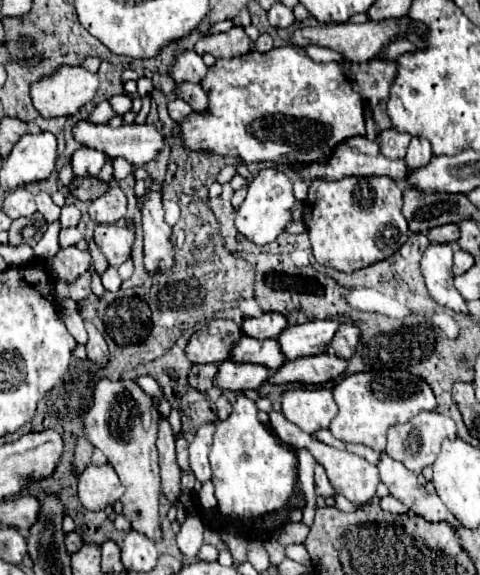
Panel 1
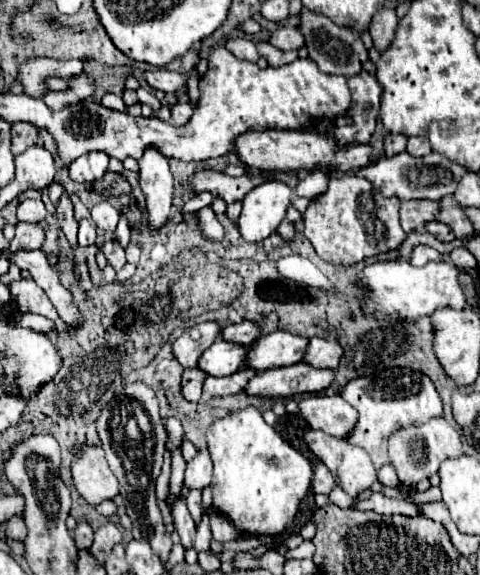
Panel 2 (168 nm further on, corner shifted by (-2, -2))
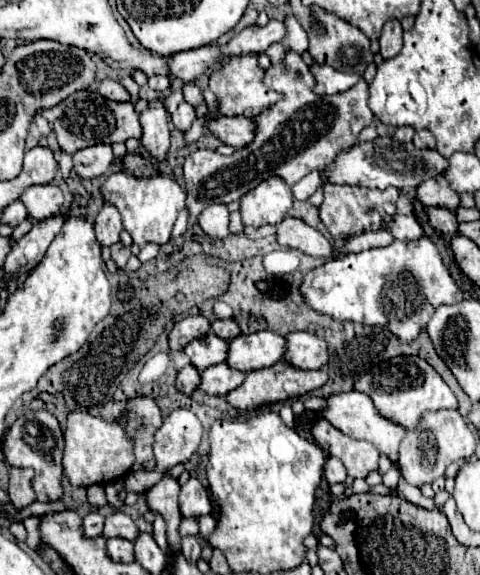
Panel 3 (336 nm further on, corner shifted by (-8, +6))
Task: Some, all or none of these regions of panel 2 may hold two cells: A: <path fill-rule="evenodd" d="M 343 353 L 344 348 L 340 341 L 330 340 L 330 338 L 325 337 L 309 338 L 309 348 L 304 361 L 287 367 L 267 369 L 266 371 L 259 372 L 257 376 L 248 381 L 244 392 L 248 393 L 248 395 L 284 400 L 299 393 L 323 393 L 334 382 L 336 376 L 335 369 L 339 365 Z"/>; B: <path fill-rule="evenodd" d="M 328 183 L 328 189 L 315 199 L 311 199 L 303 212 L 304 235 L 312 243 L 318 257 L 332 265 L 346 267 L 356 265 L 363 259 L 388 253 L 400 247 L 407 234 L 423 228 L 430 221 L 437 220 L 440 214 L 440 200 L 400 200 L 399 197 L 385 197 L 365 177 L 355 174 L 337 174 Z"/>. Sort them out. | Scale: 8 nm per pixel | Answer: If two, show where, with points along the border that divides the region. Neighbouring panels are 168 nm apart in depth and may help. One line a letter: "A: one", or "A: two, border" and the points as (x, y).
A: two, border (304, 361), (318, 368), (334, 369)
B: two, border (402, 201), (400, 203), (398, 219), (400, 226), (407, 233)

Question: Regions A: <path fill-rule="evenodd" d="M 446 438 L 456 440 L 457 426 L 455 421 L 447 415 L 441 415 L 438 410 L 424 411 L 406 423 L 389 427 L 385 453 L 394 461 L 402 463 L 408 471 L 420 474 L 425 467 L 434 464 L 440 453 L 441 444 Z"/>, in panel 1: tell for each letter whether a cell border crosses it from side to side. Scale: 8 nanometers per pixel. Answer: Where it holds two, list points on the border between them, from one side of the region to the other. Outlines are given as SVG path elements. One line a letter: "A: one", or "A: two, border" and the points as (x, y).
A: one

